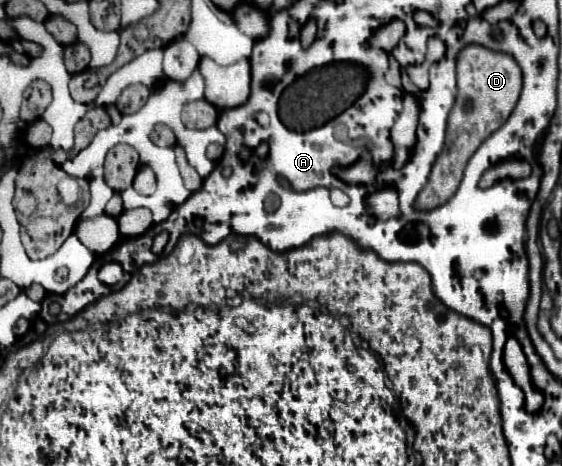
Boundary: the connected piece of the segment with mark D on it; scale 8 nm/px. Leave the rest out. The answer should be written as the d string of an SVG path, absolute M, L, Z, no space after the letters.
M465 45L457 55L457 99L449 113L449 125L447 125L447 147L437 157L435 167L429 175L427 185L417 195L415 207L419 211L435 209L443 203L447 203L463 177L463 169L469 161L469 157L477 151L477 147L493 133L497 131L507 117L511 115L517 99L521 93L521 69L517 61L501 51L491 51L483 45Z

